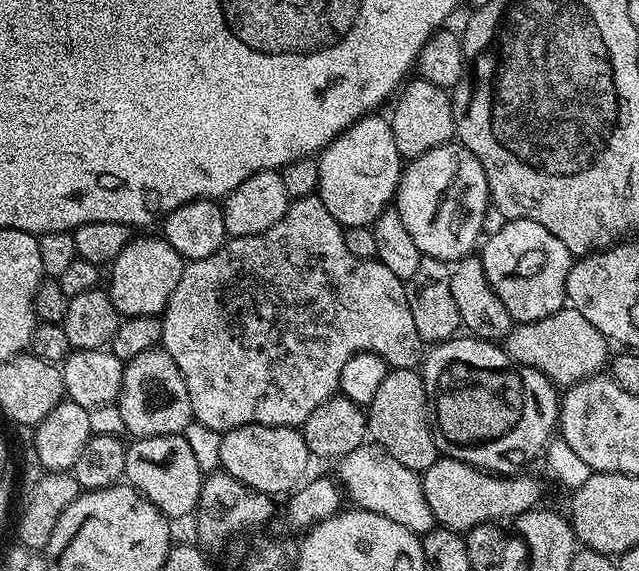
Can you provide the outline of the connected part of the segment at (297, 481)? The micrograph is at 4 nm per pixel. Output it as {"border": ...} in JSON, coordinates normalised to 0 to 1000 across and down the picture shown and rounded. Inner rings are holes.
{"border":[[[380,744],[349,760],[346,769],[343,820],[405,863],[455,865],[471,848],[477,834],[474,828],[482,821],[482,807],[485,795],[479,769],[468,750]]]}

